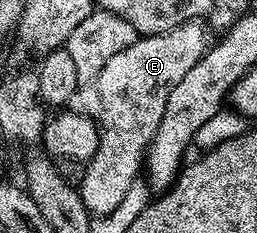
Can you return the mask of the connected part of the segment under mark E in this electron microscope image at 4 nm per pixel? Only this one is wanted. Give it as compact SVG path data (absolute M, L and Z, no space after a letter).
M192 19L166 33L138 37L134 45L122 49L122 53L114 53L114 57L102 65L98 77L77 87L71 110L89 115L100 129L100 144L91 164L92 187L96 191L80 191L89 215L99 217L114 213L122 197L130 193L154 133L158 133L158 125L162 125L162 113L166 113L174 85L178 85L207 53L214 42L211 34L207 23Z

